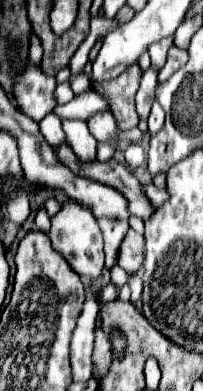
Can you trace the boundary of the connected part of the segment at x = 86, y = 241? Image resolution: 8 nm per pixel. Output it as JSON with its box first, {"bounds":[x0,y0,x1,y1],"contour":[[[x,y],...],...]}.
{"bounds":[48,201,104,279],"contour":[[[64,201],[62,209],[52,217],[52,227],[48,233],[54,251],[58,251],[68,265],[84,279],[96,279],[104,267],[104,245],[98,221],[90,215],[88,207],[82,207],[74,201]]]}

